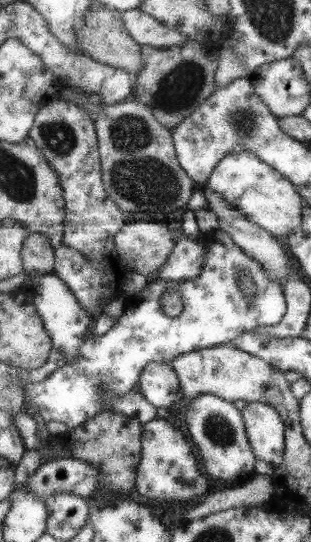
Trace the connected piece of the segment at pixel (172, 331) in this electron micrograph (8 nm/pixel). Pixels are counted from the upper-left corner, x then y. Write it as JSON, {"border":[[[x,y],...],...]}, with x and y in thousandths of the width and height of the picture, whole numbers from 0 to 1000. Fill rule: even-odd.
{"border":[[[704,423],[675,428],[659,432],[659,437],[669,452],[656,465],[650,500],[640,509],[579,518],[521,520],[514,517],[486,517],[453,539],[402,550],[399,574],[373,592],[373,600],[325,620],[289,618],[251,646],[251,657],[238,661],[235,668],[161,686],[154,696],[141,697],[141,703],[90,705],[71,712],[80,731],[77,744],[93,744],[119,755],[132,777],[148,780],[164,777],[196,779],[196,782],[215,786],[219,795],[235,793],[235,790],[260,786],[273,777],[293,775],[331,758],[331,749],[344,742],[338,734],[363,734],[363,729],[383,731],[412,725],[412,720],[441,718],[457,683],[476,672],[553,668],[556,662],[585,653],[743,633],[746,627],[762,625],[788,611],[810,611],[830,601],[881,603],[910,590],[926,570],[907,537],[910,531],[868,515],[862,502],[839,491],[839,485],[788,469],[720,424]],[[775,507],[807,507],[826,526],[817,557],[797,557],[791,546],[772,537],[765,513]],[[553,530],[576,535],[592,570],[576,583],[537,587],[505,554],[518,548],[524,533],[550,535]]]}

